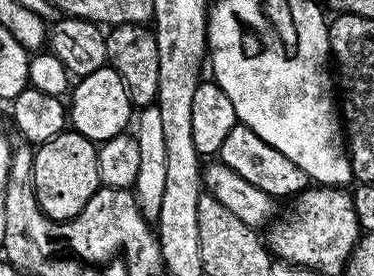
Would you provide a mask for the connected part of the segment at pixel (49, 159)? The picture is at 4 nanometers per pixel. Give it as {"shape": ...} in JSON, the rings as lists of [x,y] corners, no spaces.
{"shape":[[[66,131],[55,139],[36,146],[33,154],[33,190],[41,209],[53,221],[73,221],[85,208],[90,208],[98,189],[102,188],[99,175],[98,146],[79,132]]]}

